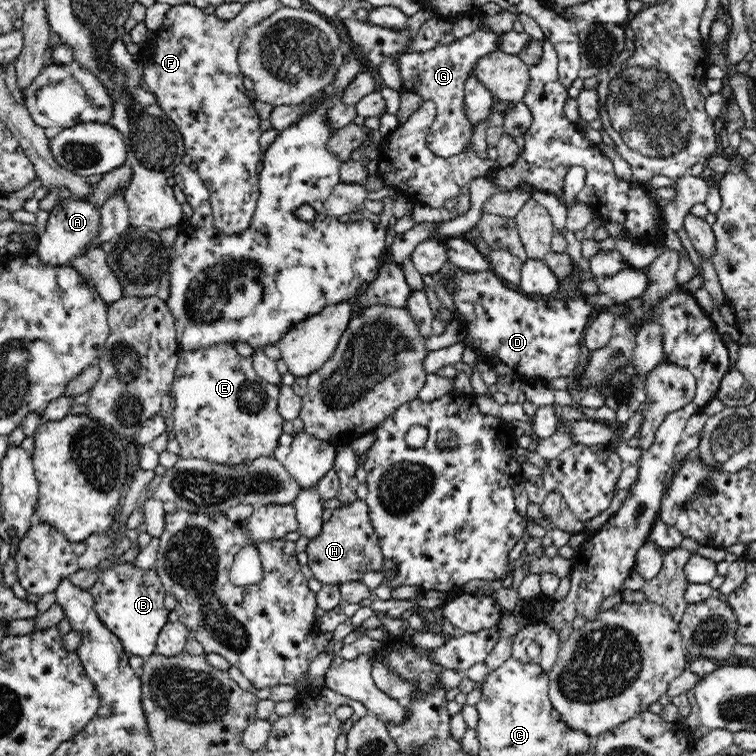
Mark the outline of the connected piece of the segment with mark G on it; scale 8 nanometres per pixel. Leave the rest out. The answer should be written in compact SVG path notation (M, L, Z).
M476 28L452 44L441 44L428 52L402 53L396 66L403 89L432 101L436 116L426 136L426 144L435 156L448 158L460 154L470 143L473 125L465 112L465 82L472 73L475 63L486 54L498 51L500 34Z

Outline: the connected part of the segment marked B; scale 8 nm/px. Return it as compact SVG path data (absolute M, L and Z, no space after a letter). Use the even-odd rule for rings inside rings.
M133 562L116 563L101 571L88 591L102 624L120 639L127 653L141 657L155 653L157 636L168 622L169 611L164 607L167 593L154 568L144 570Z

